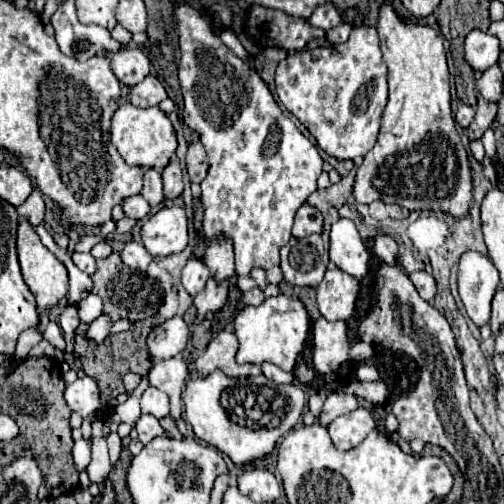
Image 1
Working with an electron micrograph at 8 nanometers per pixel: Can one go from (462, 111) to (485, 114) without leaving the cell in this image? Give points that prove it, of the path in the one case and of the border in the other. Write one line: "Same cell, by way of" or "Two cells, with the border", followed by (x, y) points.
Two cells, with the border (466, 129), (471, 125), (471, 122), (473, 121), (476, 112), (475, 108)

